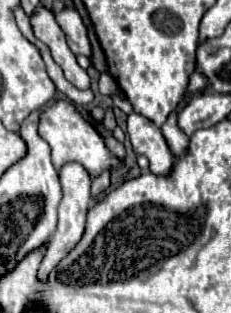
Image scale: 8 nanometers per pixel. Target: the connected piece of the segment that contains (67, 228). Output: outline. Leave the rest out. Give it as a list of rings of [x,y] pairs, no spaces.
[[[68,163],[62,167],[60,171],[60,183],[64,189],[64,197],[60,201],[58,207],[58,229],[54,233],[54,237],[50,239],[46,253],[42,257],[40,269],[38,269],[38,279],[40,281],[48,281],[50,271],[74,249],[74,245],[80,241],[82,233],[84,233],[84,225],[86,225],[86,213],[88,213],[88,203],[90,203],[90,175],[84,171],[84,167],[80,163]]]

